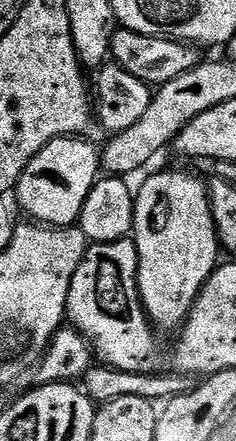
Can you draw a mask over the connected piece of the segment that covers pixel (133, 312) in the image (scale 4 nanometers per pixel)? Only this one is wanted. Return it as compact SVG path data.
M132 239L116 240L106 244L88 245L83 262L75 270L65 303L67 320L93 349L96 359L121 372L143 372L157 356L157 336L154 325L145 315L141 295L137 292L137 246Z

